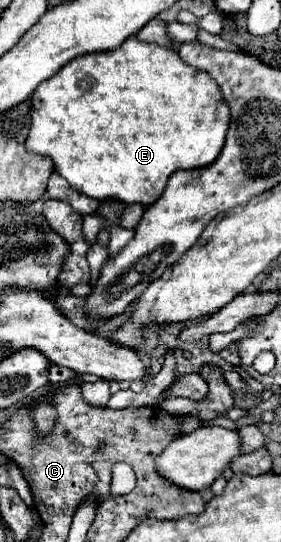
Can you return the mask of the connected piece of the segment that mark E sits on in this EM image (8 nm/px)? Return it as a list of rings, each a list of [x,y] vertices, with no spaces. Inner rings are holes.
[[[129,37],[125,39],[125,43],[113,51],[99,51],[99,53],[85,53],[79,55],[75,59],[71,59],[57,75],[53,75],[51,79],[47,79],[45,83],[41,83],[35,93],[31,95],[31,127],[29,127],[29,135],[25,139],[25,149],[41,155],[41,157],[49,157],[53,161],[55,173],[61,175],[63,179],[67,179],[67,183],[81,195],[87,195],[91,199],[117,199],[117,201],[125,201],[125,203],[141,203],[141,205],[151,205],[165,189],[165,183],[169,179],[169,175],[177,169],[197,169],[197,167],[205,167],[209,163],[213,163],[225,143],[225,131],[229,125],[229,105],[225,103],[217,83],[213,83],[213,79],[209,75],[205,75],[205,71],[197,71],[195,67],[189,67],[175,51],[167,51],[163,47],[159,47],[157,43],[145,43],[139,41],[137,37]]]

